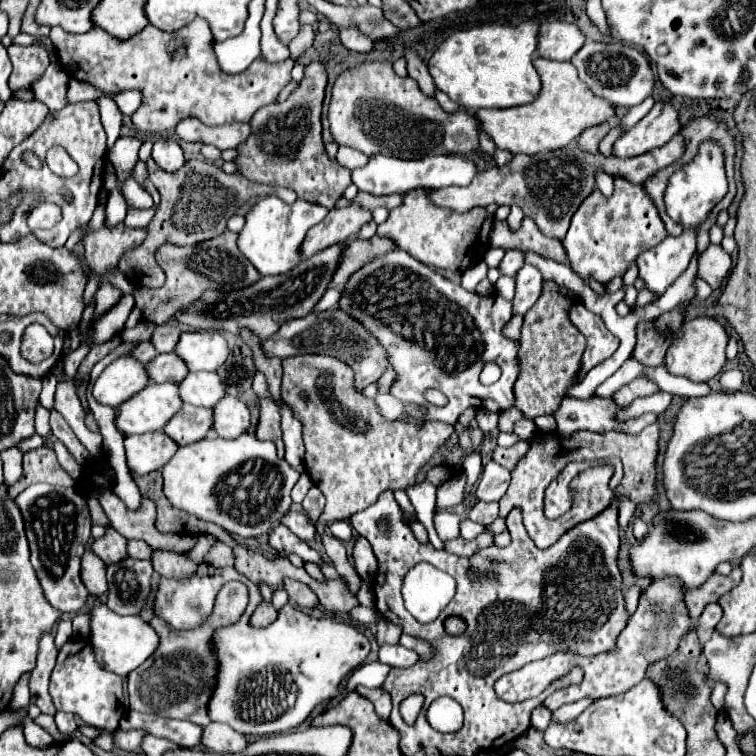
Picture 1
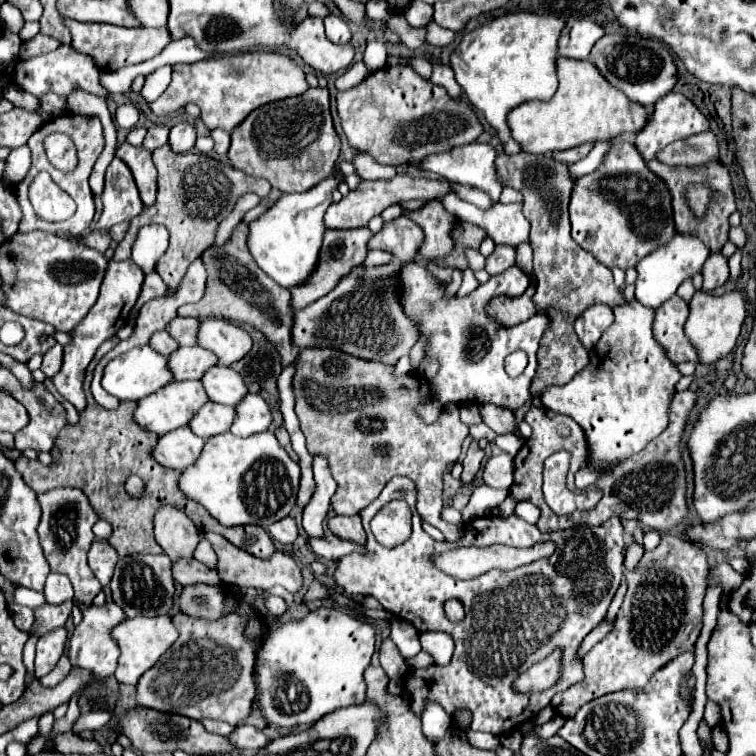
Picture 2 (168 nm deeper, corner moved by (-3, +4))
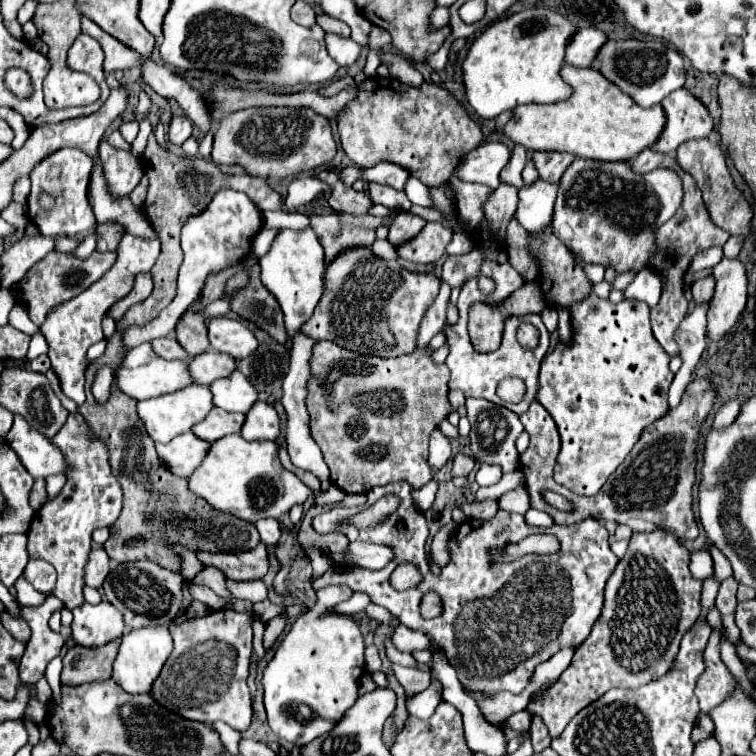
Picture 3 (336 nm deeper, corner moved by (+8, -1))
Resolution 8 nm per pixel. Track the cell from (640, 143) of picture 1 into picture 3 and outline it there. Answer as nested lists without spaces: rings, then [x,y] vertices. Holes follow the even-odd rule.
[[[678,89],[670,93],[662,107],[666,111],[666,129],[656,141],[654,149],[660,153],[676,153],[680,143],[692,139],[704,139],[714,129],[714,119],[700,99],[696,99],[688,89]]]

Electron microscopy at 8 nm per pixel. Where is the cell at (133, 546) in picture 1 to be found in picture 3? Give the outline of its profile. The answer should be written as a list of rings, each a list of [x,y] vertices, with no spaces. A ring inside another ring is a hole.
[[[180,549],[180,557],[182,557],[182,575],[188,579],[188,581],[192,581],[206,565],[204,563],[200,563],[198,561],[198,557],[196,557],[196,553],[188,553],[188,549]]]

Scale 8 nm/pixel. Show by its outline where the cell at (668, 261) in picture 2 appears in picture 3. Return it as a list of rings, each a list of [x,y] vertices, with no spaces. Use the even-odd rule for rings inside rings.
[[[640,271],[634,281],[624,289],[624,297],[644,301],[654,307],[660,301],[660,289],[660,277],[654,271]]]

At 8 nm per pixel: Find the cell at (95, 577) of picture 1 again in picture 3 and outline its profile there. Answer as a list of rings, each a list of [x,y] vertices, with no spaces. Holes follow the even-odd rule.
[[[94,547],[88,559],[88,573],[86,573],[86,585],[100,589],[106,575],[110,573],[110,557],[102,547]]]

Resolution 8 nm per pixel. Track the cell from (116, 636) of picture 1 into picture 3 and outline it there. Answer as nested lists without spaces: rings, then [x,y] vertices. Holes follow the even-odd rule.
[[[168,627],[130,631],[122,637],[122,645],[114,661],[112,679],[128,693],[150,693],[152,683],[158,679],[160,669],[164,667],[170,653],[172,653],[172,637],[170,637]]]

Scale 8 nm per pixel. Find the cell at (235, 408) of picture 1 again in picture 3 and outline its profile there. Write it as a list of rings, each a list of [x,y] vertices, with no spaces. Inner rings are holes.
[[[258,401],[248,413],[246,413],[246,423],[240,435],[248,441],[254,439],[266,439],[266,441],[276,441],[280,435],[280,417],[276,409],[264,401]]]

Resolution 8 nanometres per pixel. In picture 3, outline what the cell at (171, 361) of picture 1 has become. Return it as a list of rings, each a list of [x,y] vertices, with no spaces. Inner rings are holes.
[[[206,351],[202,355],[196,355],[190,359],[190,373],[196,383],[210,385],[212,381],[220,377],[228,377],[236,369],[236,359],[232,359],[226,353],[218,351]]]

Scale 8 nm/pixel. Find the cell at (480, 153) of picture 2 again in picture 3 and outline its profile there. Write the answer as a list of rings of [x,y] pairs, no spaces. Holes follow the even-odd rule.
[[[498,141],[480,143],[466,155],[460,167],[460,179],[492,185],[492,189],[496,189],[500,185],[500,171],[506,167],[508,161],[510,149],[504,143]]]

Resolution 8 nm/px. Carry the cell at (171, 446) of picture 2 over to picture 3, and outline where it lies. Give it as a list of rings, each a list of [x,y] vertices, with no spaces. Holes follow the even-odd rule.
[[[192,431],[174,437],[170,443],[156,443],[158,457],[176,473],[178,477],[190,477],[194,469],[204,461],[210,451],[210,443],[198,439]]]

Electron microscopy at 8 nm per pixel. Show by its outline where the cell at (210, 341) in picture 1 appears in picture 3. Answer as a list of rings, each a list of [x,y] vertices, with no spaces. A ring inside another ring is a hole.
[[[232,317],[210,319],[208,337],[216,351],[228,353],[234,359],[244,359],[258,349],[256,335],[244,325],[244,321]]]

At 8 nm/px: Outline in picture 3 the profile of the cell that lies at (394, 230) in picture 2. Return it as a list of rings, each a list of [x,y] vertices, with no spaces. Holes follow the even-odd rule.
[[[400,211],[392,219],[388,241],[392,245],[400,245],[404,241],[409,241],[423,229],[425,224],[426,221],[423,218],[412,214],[410,211]]]

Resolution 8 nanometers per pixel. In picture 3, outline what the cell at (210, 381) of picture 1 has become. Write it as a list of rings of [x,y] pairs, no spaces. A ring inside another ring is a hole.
[[[240,371],[214,381],[210,385],[210,391],[214,395],[214,405],[224,411],[248,413],[250,407],[258,401],[256,387]]]

